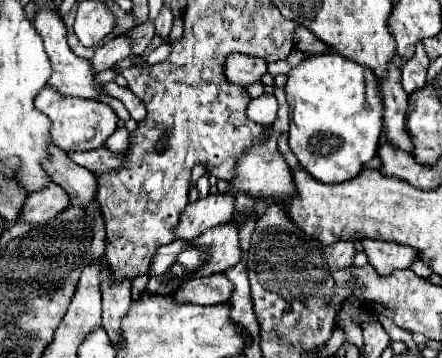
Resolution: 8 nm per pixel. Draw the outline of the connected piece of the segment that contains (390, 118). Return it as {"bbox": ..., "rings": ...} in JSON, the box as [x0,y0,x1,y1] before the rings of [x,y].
{"bbox":[381,64,413,154],"rings":[[[393,64],[393,70],[387,72],[389,78],[381,80],[381,92],[383,92],[383,122],[385,122],[385,138],[395,148],[401,148],[409,154],[413,154],[413,142],[405,130],[405,116],[409,106],[409,96],[401,88],[401,70]]]}

